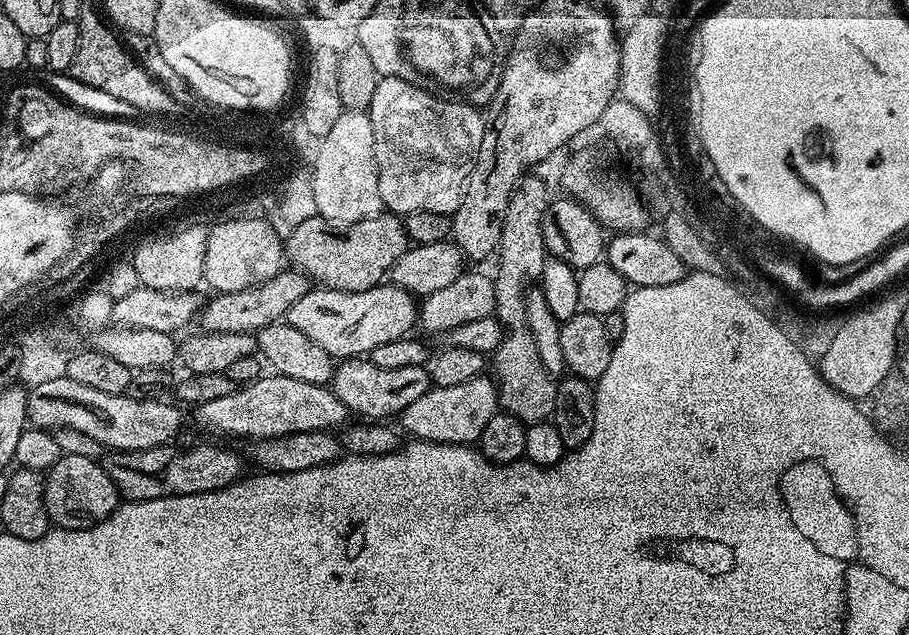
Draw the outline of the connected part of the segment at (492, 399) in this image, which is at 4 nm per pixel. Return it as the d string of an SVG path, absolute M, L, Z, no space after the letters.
M481 374L470 378L470 382L461 382L459 386L433 387L418 402L410 402L406 410L398 417L398 424L405 433L409 432L409 437L418 440L433 440L436 444L466 444L475 445L480 439L482 429L486 427L486 422L494 418L498 410L498 385L491 375Z

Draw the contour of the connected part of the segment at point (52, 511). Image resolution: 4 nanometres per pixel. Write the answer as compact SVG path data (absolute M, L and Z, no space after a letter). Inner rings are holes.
M62 454L58 458L58 462L54 462L54 466L47 469L44 476L44 497L49 521L62 528L93 527L94 522L104 521L122 503L120 491L110 478L110 474L106 474L103 463L100 460L86 458L82 454Z

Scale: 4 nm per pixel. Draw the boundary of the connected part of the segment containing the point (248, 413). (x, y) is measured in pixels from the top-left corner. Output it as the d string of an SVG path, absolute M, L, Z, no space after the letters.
M261 375L260 379L247 386L237 387L222 398L214 398L214 402L199 405L195 409L195 427L218 432L222 436L250 436L254 442L267 442L277 436L299 432L336 430L349 419L349 409L332 393L331 387L302 382L289 376L271 375Z

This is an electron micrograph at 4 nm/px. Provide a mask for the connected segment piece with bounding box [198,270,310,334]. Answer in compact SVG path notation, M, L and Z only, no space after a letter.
M282 270L274 278L270 278L261 284L255 284L253 288L247 288L241 292L222 292L213 295L212 301L203 305L198 317L198 324L205 332L261 332L266 326L277 323L281 318L287 317L290 306L298 302L310 290L310 281L303 272L299 270Z

